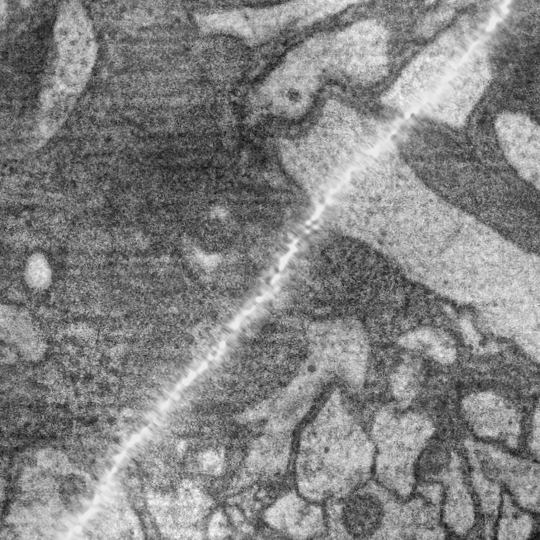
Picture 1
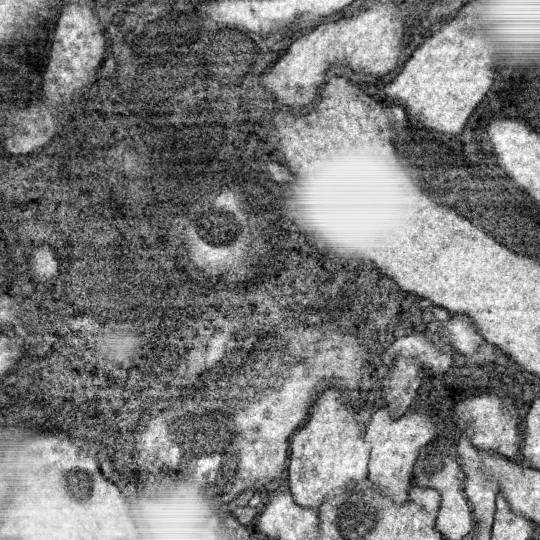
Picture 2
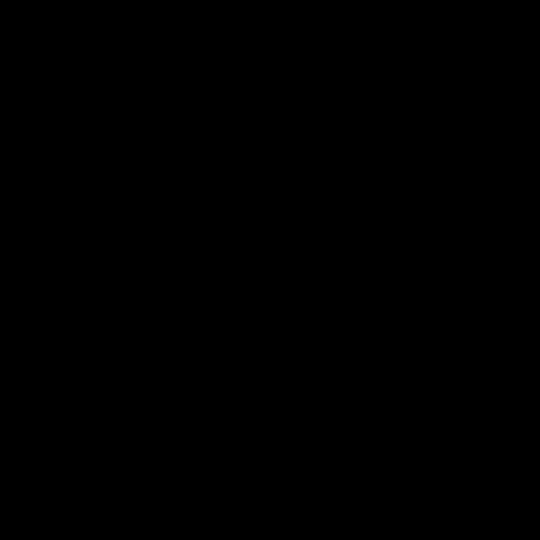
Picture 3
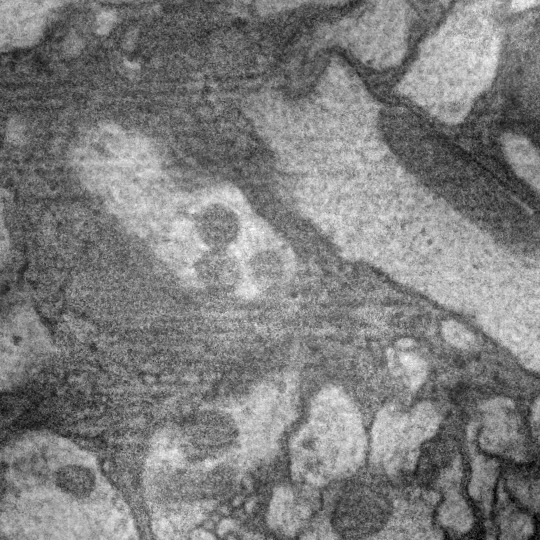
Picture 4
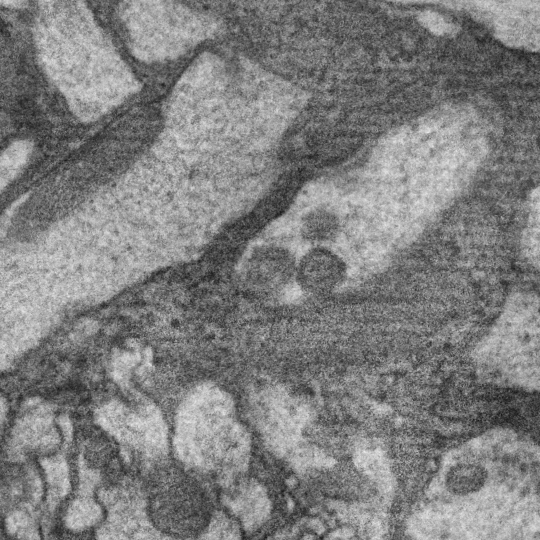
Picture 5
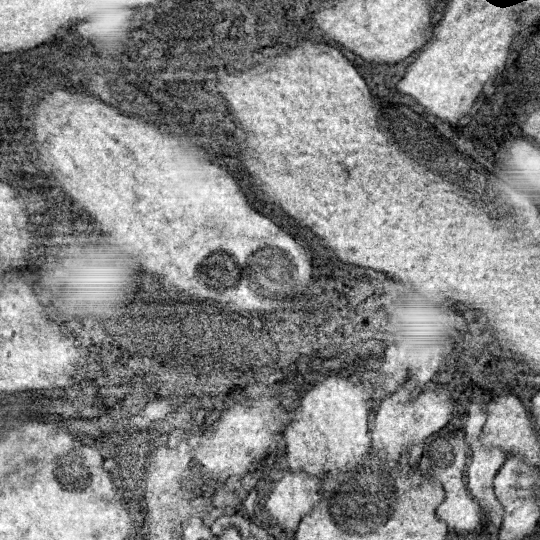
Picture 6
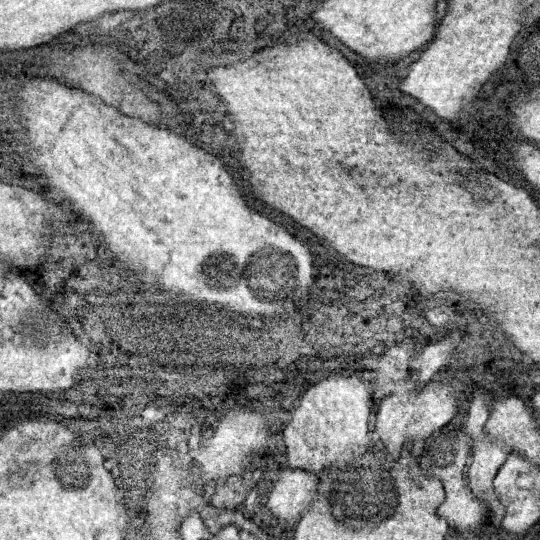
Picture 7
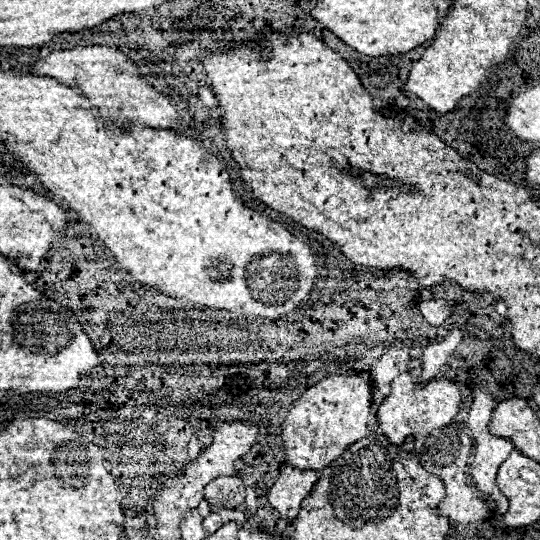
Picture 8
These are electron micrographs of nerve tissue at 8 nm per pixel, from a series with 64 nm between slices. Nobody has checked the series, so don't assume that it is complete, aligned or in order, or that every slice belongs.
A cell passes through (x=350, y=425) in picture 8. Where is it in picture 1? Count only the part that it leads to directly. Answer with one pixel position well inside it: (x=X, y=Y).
(x=334, y=455)

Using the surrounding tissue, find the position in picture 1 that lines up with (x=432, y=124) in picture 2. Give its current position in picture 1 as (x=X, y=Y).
(x=435, y=115)

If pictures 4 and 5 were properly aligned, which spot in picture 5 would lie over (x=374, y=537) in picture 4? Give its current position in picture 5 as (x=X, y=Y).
(x=165, y=537)

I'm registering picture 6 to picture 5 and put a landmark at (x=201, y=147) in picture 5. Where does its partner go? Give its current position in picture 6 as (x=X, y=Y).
(x=338, y=147)

